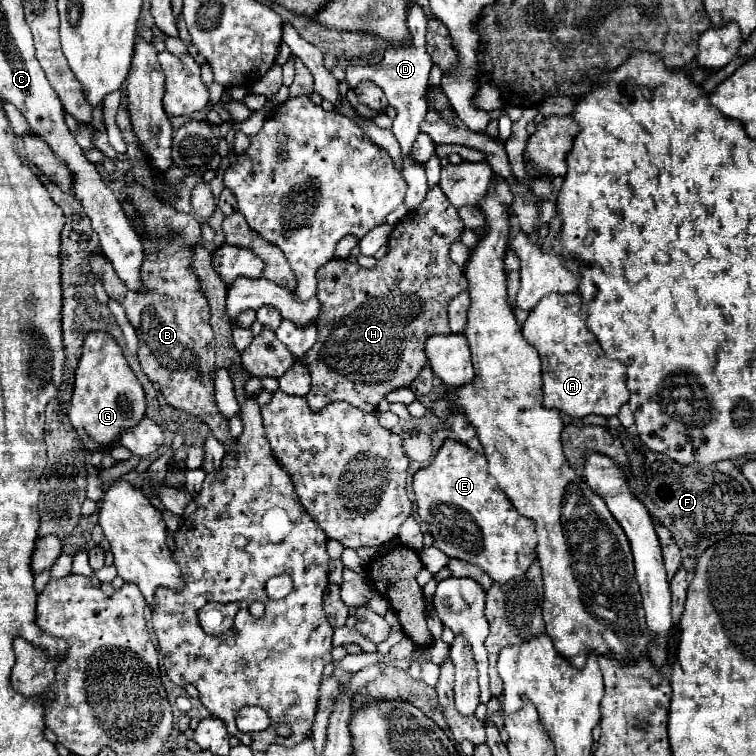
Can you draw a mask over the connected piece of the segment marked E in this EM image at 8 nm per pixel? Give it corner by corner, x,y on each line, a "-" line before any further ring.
446,440
438,450
436,458
432,460
432,464
414,474
412,488
416,494
418,516
430,526
434,546
440,548
444,554
448,554
450,558
458,558
474,566
480,566
496,584
506,584
512,578
524,576
530,564
538,558
534,526
526,516
520,516
514,510
514,506
510,504
510,500
502,490
498,488
492,490
492,480
486,468
484,454
470,450
466,444

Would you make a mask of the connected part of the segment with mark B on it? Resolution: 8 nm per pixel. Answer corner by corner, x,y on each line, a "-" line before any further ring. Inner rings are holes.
140,184
128,186
128,198
134,202
136,210
144,218
146,232
150,236
148,240
144,240
146,260
142,264
142,282
148,284
148,288
152,292
148,292
146,296
138,296
136,292
130,292
126,288
126,284
122,284
122,280
118,280
118,276
114,276
114,268
104,256
92,256
92,268
94,268
96,276
102,280
108,296
116,298
126,308
126,316
128,316
130,324
136,328
136,334
140,340
138,362
140,362
144,374
160,386
168,404
198,416
204,424
210,426
210,430
214,432
214,438
224,446
226,454
236,454
238,446
236,446
236,438
230,434
228,418
224,418
218,412
216,400
214,400
214,370
216,370
216,366
214,366
214,334
210,328
210,312
206,308
206,298
198,290
198,280
194,280
194,272
190,272
190,268
186,268
186,260
190,260
190,250
186,248
186,244
198,244
200,242
200,224
190,214
176,212
170,204
162,204
156,194
152,194
150,190
146,190
-
170,228
178,228
178,232
182,232
184,236
180,236
180,238
170,236

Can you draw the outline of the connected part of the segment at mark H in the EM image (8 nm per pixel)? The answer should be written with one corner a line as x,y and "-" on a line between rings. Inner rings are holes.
432,186
424,198
424,202
412,210
402,222
398,222
390,234
390,240
388,240
388,254
376,262
374,268
366,270
362,268
360,264
352,264
348,260
330,260
328,264
324,264
320,270
318,270
318,292
316,296
320,298
320,304
322,304
322,316
318,316
318,340
316,344
312,346
310,350
310,362
308,362
308,368
310,368
310,374
312,374
312,390
308,392
308,406
314,410
314,412
320,412
326,404
330,402
336,402
336,400
344,400
356,408
360,408
362,412
374,412
378,408
378,402
392,390
396,388
402,388
402,386
410,386
410,382
418,376
418,372
428,364
426,356
424,356
424,342
428,336
432,334
450,334
450,328
448,328
448,320
446,320
446,304
450,298
456,296
456,292
464,292
468,288
468,280
464,278
462,270
458,268
458,264
454,264
448,256
448,248
458,242
458,236
462,232
464,224
456,212
456,208
446,200
444,192
438,188
438,186

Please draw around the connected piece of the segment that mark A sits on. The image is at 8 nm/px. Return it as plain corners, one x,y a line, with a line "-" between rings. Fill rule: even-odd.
578,292
544,296
530,312
522,332
542,360
542,392
546,408
556,408
574,418
584,418
588,414
610,418
628,402
626,366
620,364
620,360
604,356
596,336
580,318
580,306
582,298

